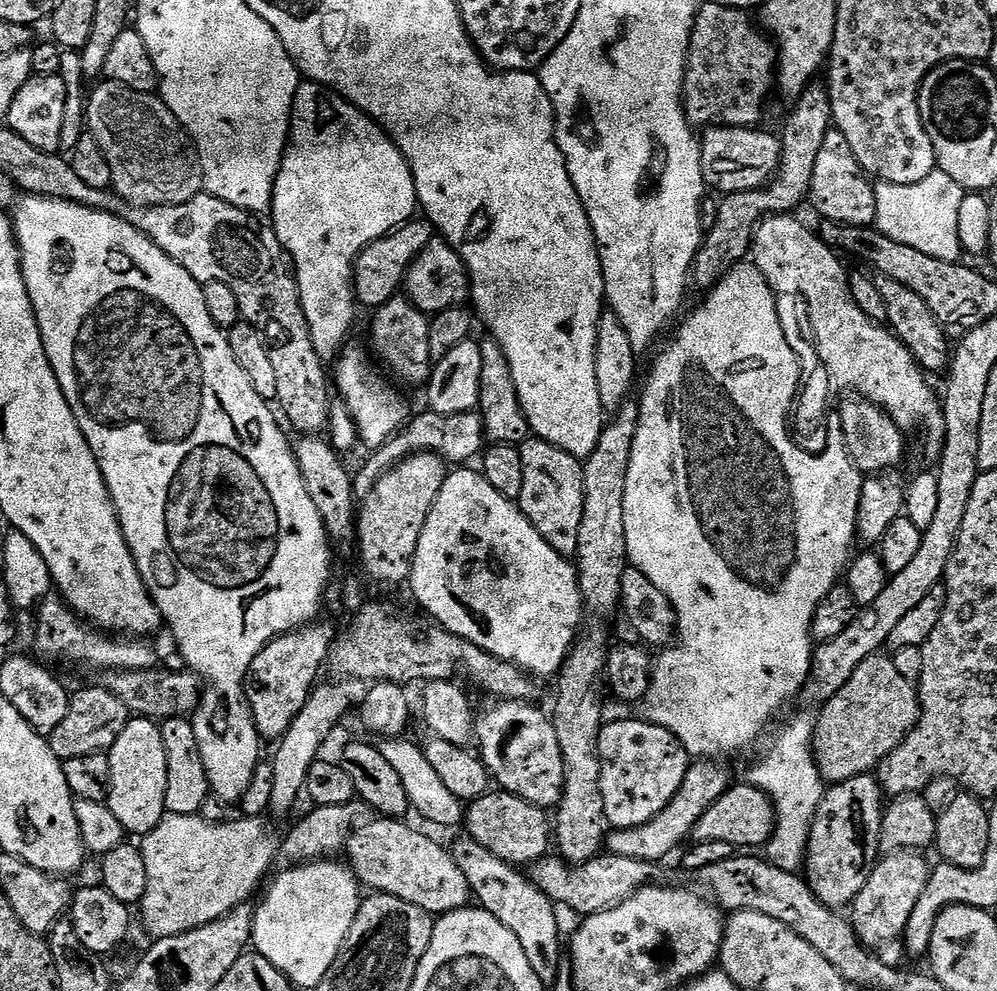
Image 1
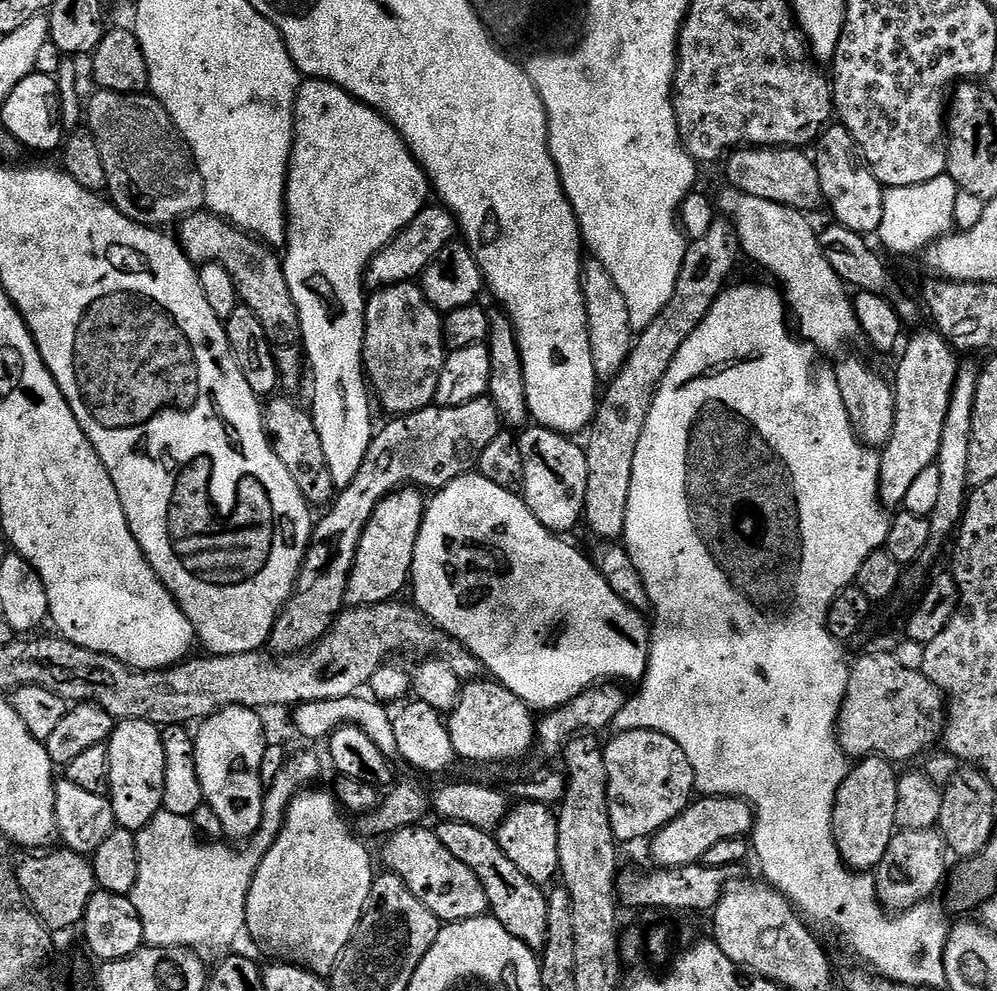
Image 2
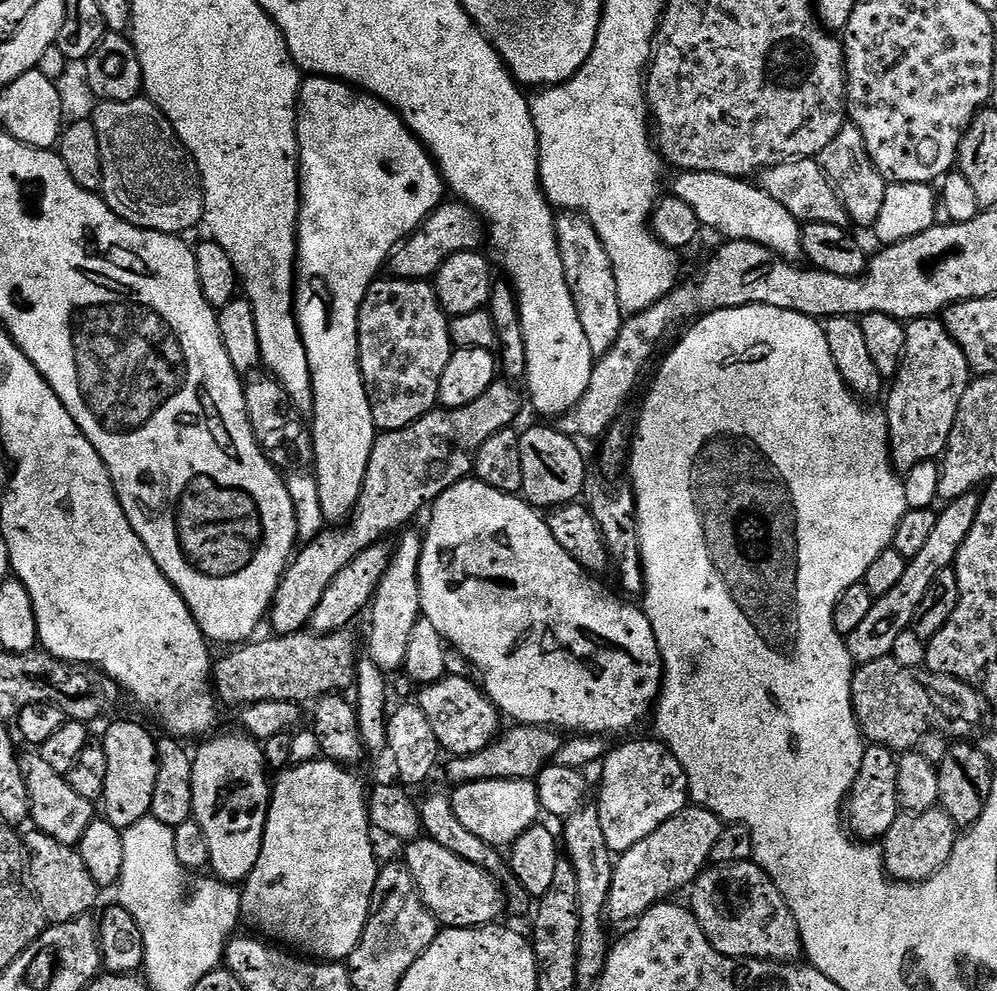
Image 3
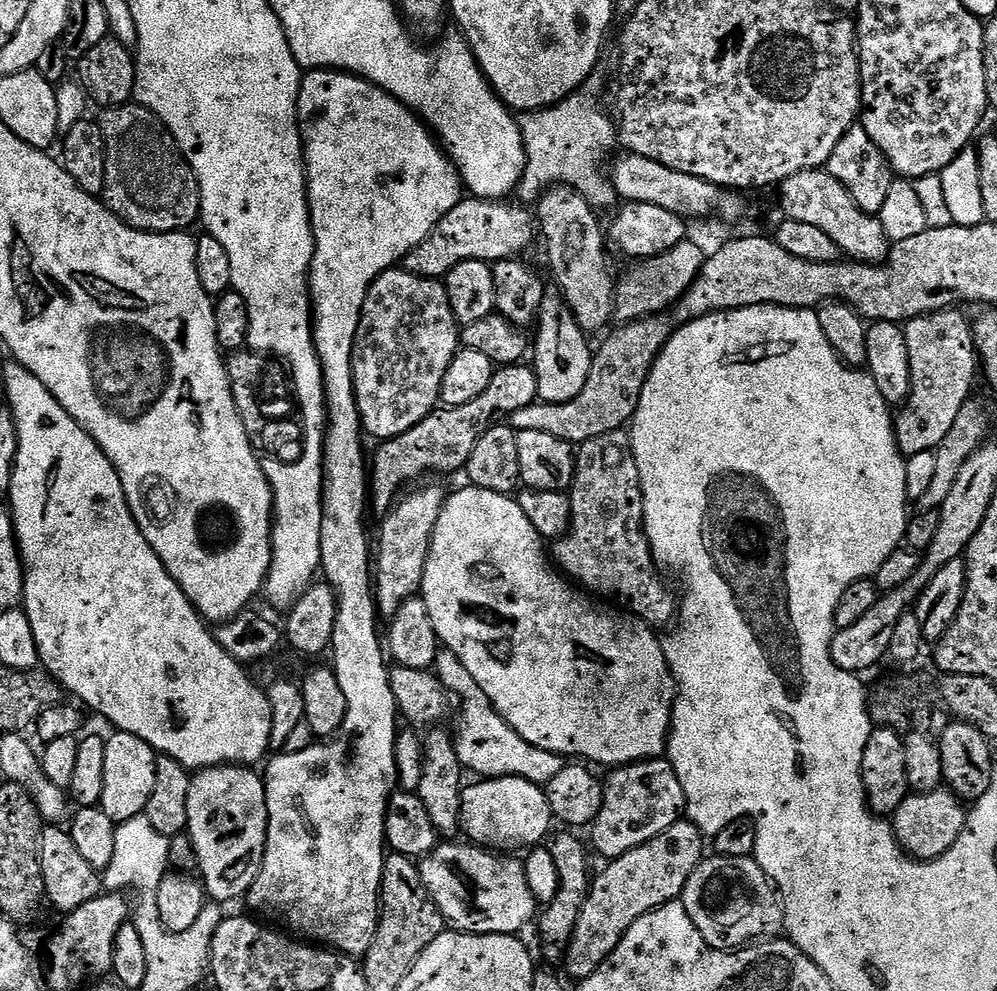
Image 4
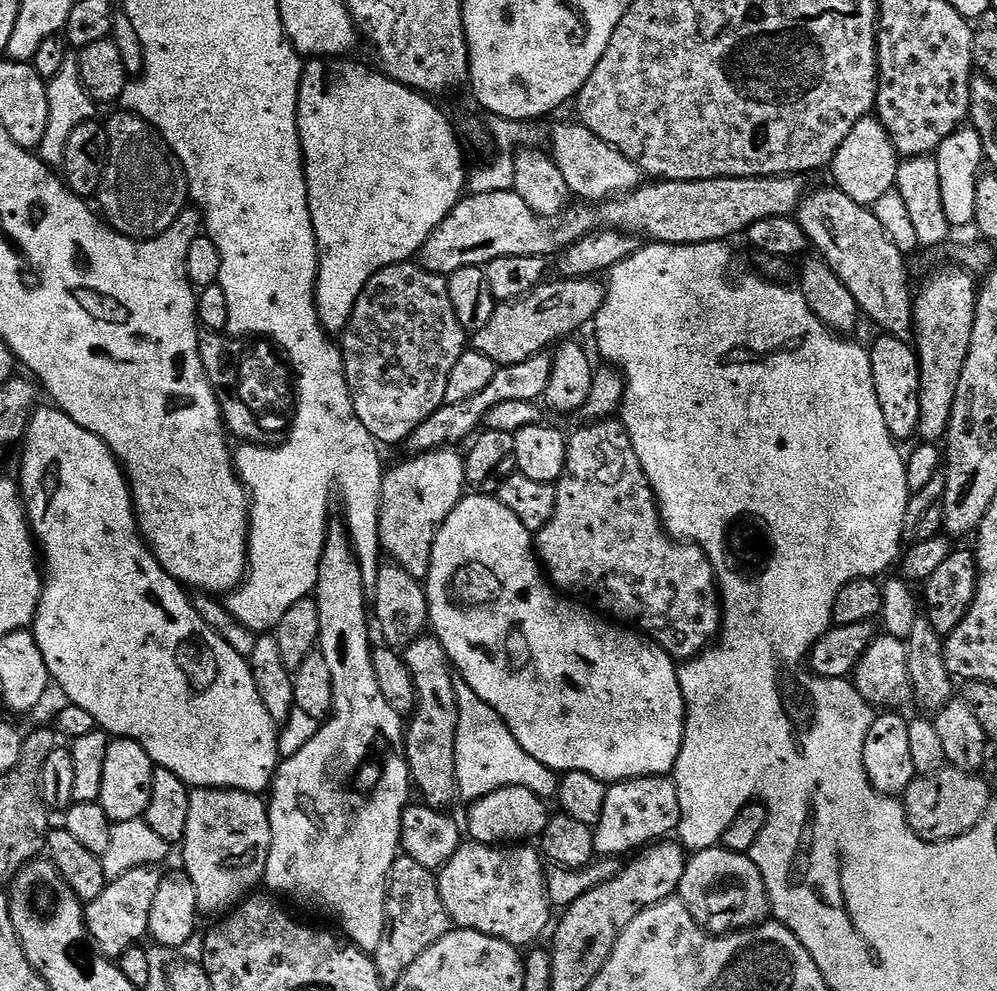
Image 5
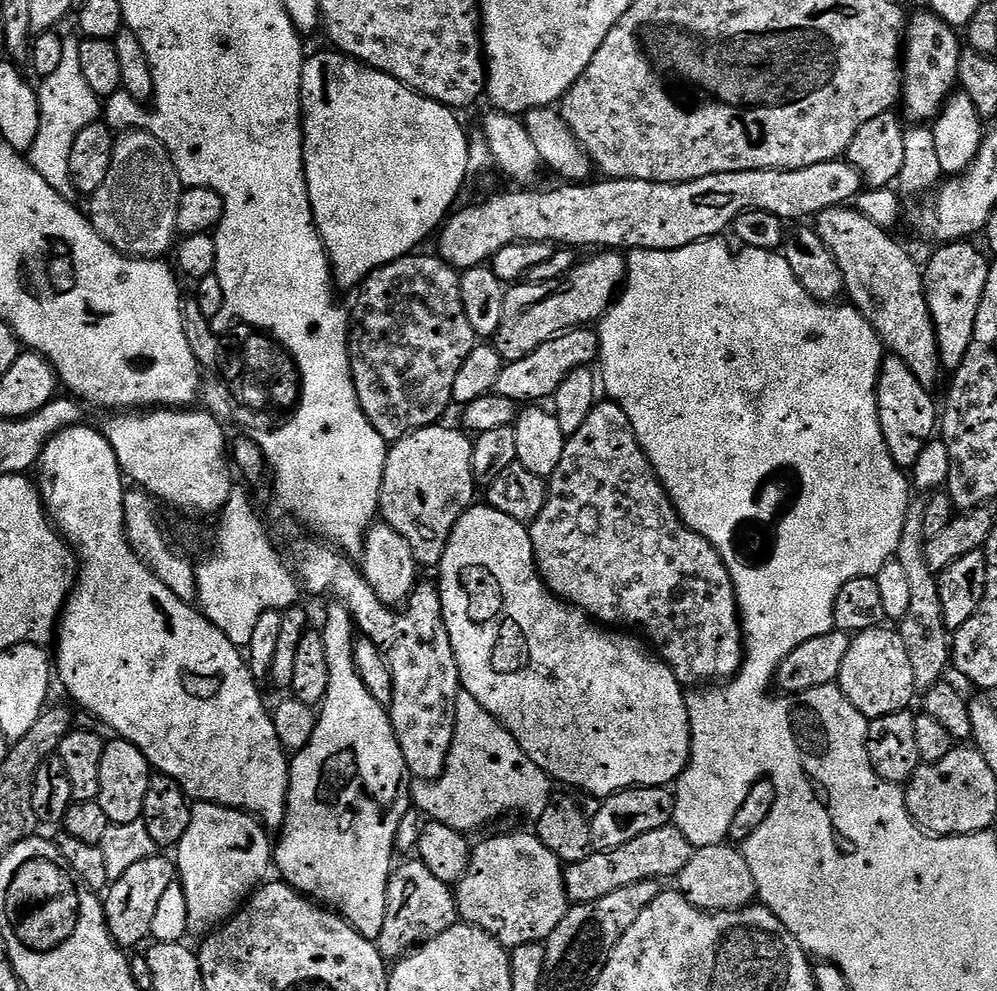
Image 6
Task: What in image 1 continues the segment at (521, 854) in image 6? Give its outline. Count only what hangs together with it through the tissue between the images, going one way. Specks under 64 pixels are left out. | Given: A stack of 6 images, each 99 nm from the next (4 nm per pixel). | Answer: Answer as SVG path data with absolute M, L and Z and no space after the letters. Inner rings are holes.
M377 818L348 839L346 860L356 879L373 893L384 892L429 914L456 912L473 899L466 874L458 870L451 851L400 818Z

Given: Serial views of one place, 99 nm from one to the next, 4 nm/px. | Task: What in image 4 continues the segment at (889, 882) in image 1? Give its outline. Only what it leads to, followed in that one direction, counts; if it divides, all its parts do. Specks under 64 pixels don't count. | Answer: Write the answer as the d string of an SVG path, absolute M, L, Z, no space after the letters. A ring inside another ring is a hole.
M941 786L932 792L912 792L898 806L898 810L892 813L890 823L896 841L900 847L912 857L913 860L937 860L962 834L966 826L968 808L965 801Z

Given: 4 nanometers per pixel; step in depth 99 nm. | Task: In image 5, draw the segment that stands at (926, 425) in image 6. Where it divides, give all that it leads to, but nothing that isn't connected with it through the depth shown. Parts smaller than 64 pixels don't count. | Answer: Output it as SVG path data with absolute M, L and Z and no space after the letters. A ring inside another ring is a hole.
M887 334L877 335L877 340L870 344L870 370L874 374L874 394L878 394L878 406L882 406L882 419L886 422L886 430L890 430L893 440L903 442L911 436L915 437L920 430L920 359L916 356L915 347L907 339Z

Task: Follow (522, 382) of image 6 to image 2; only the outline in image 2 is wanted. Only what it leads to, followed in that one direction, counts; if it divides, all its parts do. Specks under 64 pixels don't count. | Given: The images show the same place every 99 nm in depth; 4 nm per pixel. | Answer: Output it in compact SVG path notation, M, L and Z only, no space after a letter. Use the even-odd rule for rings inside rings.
M480 396L474 402L466 402L466 406L441 408L433 406L423 408L409 416L397 416L387 421L384 429L377 431L372 437L370 446L366 450L366 458L362 458L362 466L358 474L354 474L354 482L350 486L339 489L324 517L315 521L312 529L312 541L308 544L308 552L300 567L300 577L296 579L296 586L292 590L292 597L284 602L284 608L277 618L276 624L268 635L267 647L273 648L275 655L287 658L303 653L316 644L336 623L336 617L345 611L346 586L354 566L354 558L358 550L358 542L366 530L366 522L374 514L378 502L386 498L391 492L400 488L415 486L420 490L439 490L454 482L454 478L466 476L479 465L482 450L490 446L490 441L502 431L500 415L489 396Z

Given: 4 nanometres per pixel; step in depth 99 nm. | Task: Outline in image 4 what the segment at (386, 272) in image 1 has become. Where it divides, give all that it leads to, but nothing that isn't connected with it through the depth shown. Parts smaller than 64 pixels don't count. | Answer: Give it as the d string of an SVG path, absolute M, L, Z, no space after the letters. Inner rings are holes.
M479 198L460 199L454 206L454 210L450 210L450 214L446 214L440 219L438 226L434 226L430 235L422 242L418 242L418 246L414 246L414 250L405 254L402 261L404 271L434 280L447 276L450 270L454 270L454 266L458 266L458 262L466 262L467 260L495 262L510 260L524 254L532 242L532 235L534 237L537 235L538 228L534 223L533 213L527 207L521 206L519 203L516 203L517 205L508 203L512 202Z

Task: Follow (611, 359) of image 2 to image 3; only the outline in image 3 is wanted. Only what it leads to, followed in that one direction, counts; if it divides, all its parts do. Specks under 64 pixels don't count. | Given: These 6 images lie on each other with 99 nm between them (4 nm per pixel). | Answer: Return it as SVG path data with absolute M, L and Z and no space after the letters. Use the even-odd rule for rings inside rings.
M561 211L556 218L556 233L558 250L562 254L562 270L578 310L578 322L582 322L582 331L586 334L586 342L590 342L593 357L602 357L612 349L614 342L618 342L618 330L622 330L626 319L618 302L618 282L614 282L614 266L610 266L610 254L606 254L606 246L602 246L602 238L598 238L594 226L590 226L590 222L578 212Z

